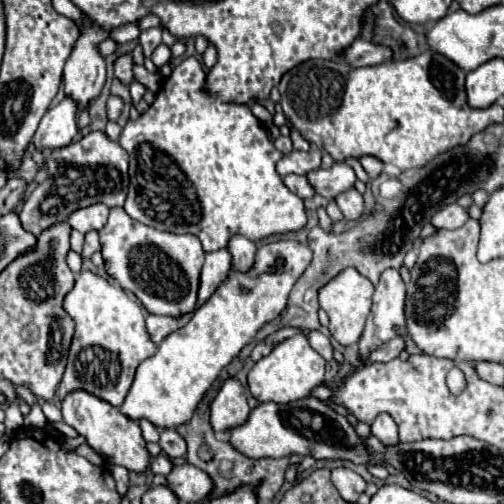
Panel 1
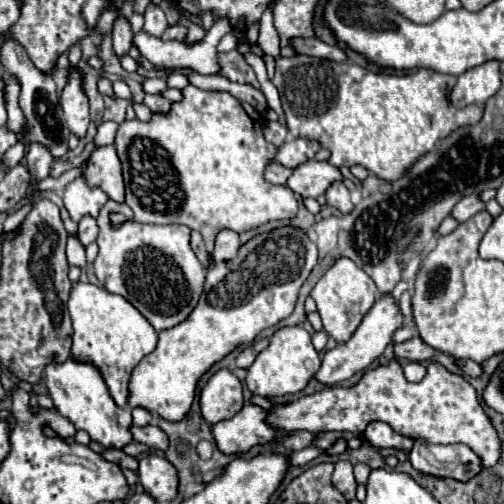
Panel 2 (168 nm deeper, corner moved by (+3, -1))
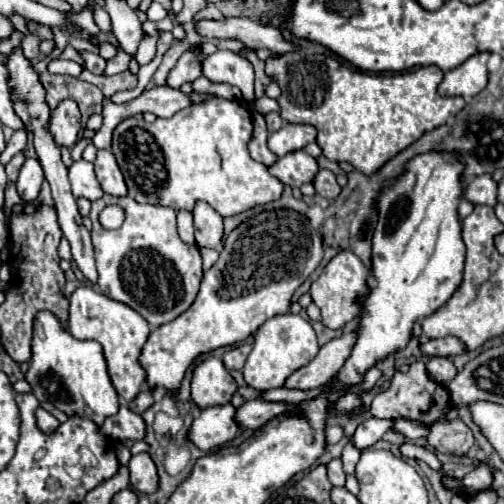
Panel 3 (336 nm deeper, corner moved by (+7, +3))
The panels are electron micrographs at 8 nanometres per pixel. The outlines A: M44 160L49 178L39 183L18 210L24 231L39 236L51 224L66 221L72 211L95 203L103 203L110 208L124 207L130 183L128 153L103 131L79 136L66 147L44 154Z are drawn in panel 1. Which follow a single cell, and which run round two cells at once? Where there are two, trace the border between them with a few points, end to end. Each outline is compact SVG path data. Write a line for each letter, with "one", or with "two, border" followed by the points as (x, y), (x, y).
A: one

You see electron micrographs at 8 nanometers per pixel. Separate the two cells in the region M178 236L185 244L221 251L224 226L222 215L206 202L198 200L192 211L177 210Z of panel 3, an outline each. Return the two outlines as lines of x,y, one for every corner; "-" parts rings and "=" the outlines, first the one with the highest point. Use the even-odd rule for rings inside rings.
202,200
196,201
191,213
197,246
221,251
225,237
222,215
=
177,210
178,236
185,244
195,244
193,215
191,211

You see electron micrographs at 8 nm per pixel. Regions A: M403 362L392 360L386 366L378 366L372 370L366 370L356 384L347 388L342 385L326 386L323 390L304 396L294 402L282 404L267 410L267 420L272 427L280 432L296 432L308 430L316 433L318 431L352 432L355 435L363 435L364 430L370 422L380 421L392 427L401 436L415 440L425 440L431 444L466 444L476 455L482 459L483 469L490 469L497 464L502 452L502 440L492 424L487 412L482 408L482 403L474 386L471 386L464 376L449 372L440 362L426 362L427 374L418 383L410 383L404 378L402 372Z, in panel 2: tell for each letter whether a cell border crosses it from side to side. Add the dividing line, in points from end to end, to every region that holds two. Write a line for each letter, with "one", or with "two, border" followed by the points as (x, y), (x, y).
A: one

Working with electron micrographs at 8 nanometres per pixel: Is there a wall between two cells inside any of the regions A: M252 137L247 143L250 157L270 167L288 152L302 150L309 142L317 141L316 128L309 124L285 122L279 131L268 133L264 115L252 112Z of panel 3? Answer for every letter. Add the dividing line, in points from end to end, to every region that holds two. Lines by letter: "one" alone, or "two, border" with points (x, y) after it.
A: two, border (269, 133), (266, 138), (266, 145), (278, 156)

